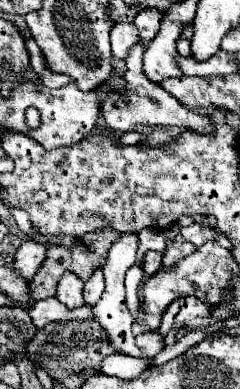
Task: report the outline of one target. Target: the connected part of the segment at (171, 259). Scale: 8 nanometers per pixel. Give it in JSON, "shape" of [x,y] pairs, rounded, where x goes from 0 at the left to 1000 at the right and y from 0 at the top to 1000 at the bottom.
{"shape":[[[733,584],[692,589],[692,645],[683,645],[692,692],[717,686],[725,676],[742,676],[750,666],[767,666],[775,656],[800,656],[808,645],[817,645],[817,635],[750,604],[750,589],[733,589]]]}

